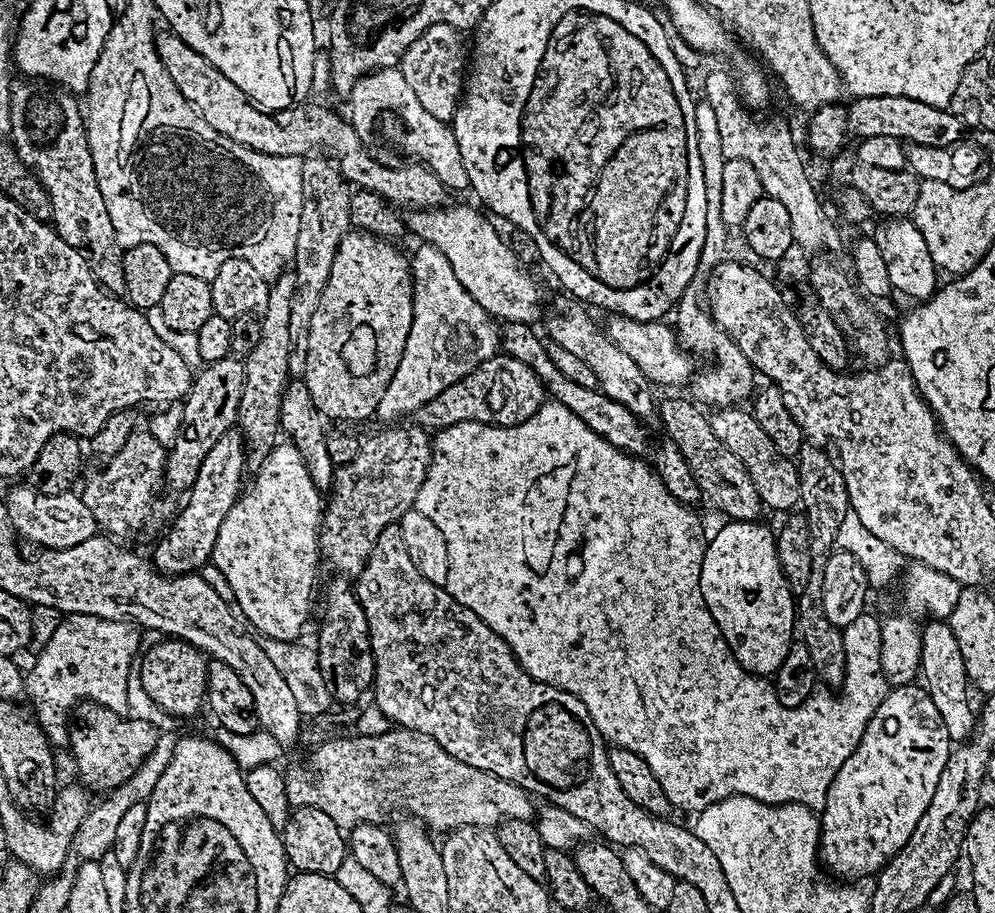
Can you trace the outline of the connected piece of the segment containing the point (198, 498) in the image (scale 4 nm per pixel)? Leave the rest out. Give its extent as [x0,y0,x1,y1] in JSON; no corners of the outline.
[150,430,245,576]

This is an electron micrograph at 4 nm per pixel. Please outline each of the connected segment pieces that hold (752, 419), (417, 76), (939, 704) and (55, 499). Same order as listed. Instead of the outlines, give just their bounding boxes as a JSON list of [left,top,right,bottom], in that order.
[[710,407,800,514],[398,24,466,122],[919,620,974,742],[6,486,97,550]]

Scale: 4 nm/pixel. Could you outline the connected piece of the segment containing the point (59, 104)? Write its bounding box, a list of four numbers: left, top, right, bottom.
[10,82,125,294]

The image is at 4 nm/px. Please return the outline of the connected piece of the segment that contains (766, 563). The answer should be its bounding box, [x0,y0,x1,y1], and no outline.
[700,520,797,677]

